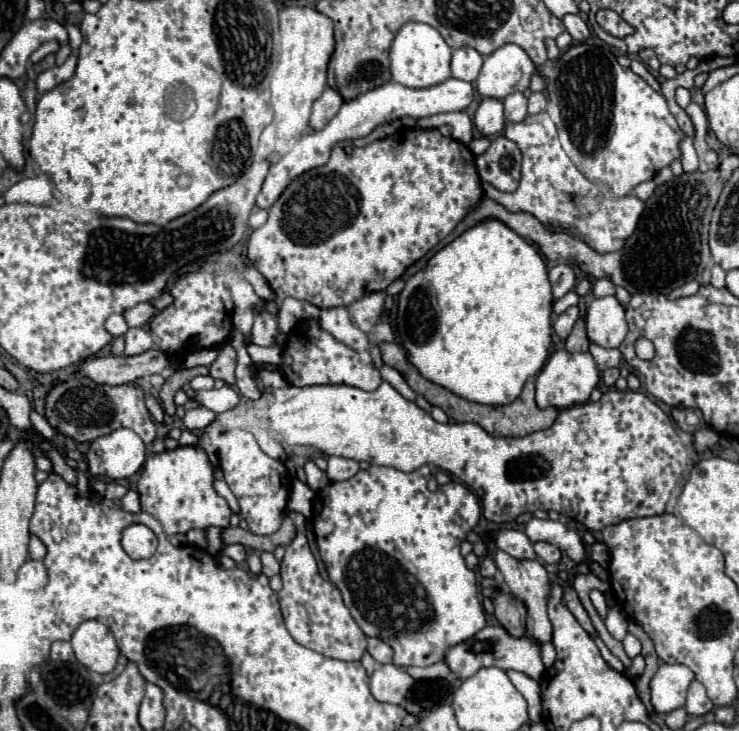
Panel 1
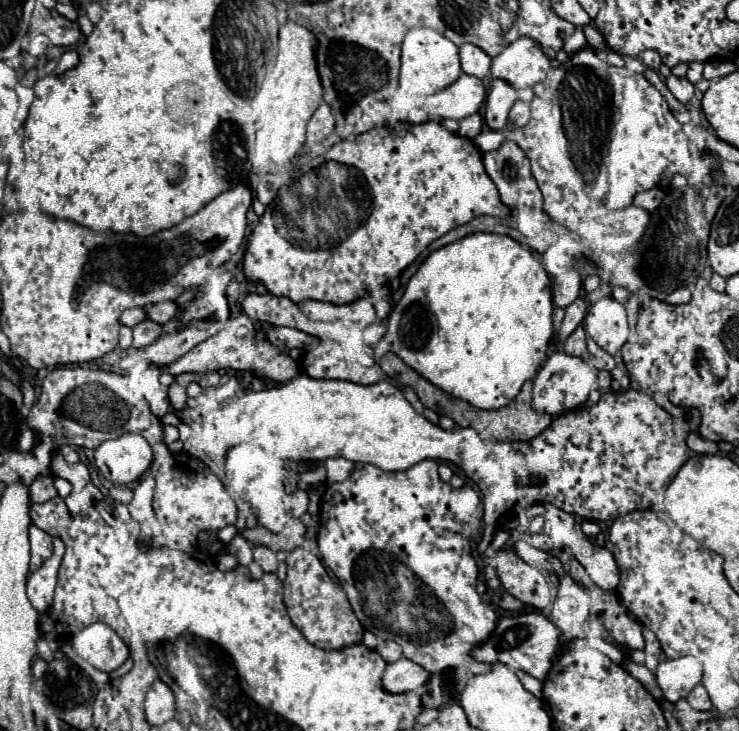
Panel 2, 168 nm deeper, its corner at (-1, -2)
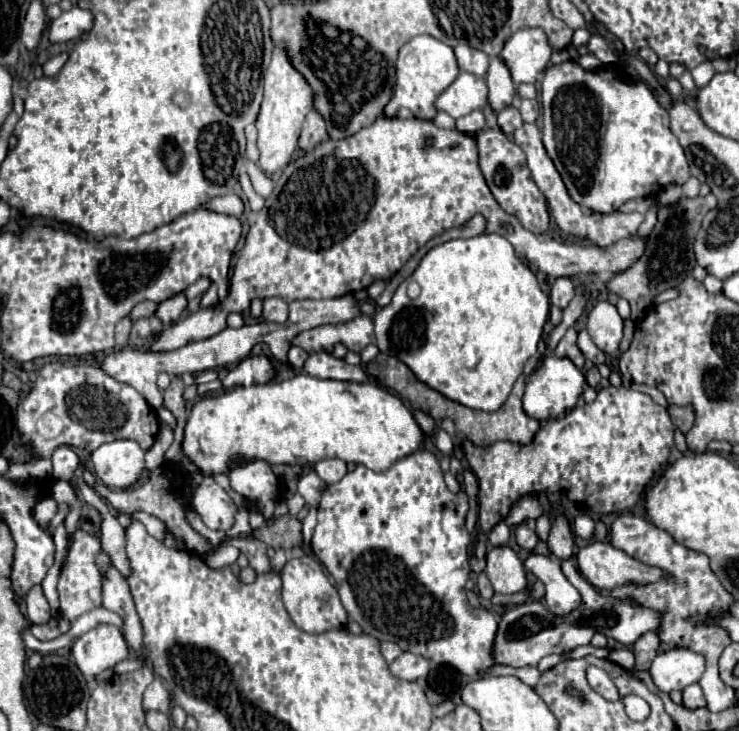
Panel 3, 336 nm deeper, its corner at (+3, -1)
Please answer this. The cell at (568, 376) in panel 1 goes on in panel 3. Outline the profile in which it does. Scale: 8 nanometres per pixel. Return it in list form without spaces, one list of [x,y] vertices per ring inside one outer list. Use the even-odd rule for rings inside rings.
[[[547,356],[541,360],[539,368],[529,376],[525,396],[523,396],[523,408],[531,418],[537,418],[537,420],[561,418],[571,408],[575,408],[579,396],[583,394],[583,386],[585,386],[583,370],[579,370],[569,358]]]

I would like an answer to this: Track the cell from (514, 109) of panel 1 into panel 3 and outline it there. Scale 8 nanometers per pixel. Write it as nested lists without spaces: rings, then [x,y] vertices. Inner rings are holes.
[[[507,106],[505,110],[501,110],[501,112],[497,114],[497,124],[499,124],[499,128],[501,128],[505,134],[513,134],[513,132],[523,124],[521,112],[519,112],[517,108],[513,108],[513,106]]]

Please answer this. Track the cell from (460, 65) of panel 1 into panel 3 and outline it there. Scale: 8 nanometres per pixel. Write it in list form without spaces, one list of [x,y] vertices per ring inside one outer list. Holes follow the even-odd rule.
[[[459,44],[459,46],[455,46],[455,56],[457,56],[457,62],[459,62],[459,70],[475,74],[475,76],[487,74],[489,58],[481,50],[475,50],[467,44]]]

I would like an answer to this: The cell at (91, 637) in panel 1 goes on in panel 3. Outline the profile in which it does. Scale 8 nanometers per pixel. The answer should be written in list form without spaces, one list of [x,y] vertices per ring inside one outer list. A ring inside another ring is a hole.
[[[97,624],[85,632],[73,642],[71,652],[85,676],[97,676],[129,656],[123,632],[113,624]]]

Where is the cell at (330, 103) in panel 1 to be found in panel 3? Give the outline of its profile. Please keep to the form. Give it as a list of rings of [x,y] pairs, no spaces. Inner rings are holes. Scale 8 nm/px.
[[[311,110],[305,118],[305,124],[303,124],[303,132],[301,132],[301,138],[299,138],[299,148],[309,152],[319,142],[323,142],[327,138],[329,136],[327,136],[327,126],[323,122],[323,116],[317,110]]]

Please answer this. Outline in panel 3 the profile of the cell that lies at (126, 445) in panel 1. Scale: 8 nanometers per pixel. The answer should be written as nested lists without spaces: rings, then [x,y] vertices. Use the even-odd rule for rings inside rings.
[[[135,440],[105,442],[91,452],[91,462],[99,480],[109,488],[129,488],[145,468],[143,450]]]

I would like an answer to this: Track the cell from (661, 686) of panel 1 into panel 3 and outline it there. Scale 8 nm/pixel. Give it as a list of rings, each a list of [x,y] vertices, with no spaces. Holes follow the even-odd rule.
[[[671,648],[663,654],[657,654],[649,672],[661,692],[671,692],[699,682],[703,670],[705,660],[701,654],[685,648]]]

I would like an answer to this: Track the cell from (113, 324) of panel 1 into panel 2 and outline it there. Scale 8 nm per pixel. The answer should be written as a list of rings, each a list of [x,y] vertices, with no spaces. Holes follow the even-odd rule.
[[[139,307],[127,309],[127,311],[123,311],[123,315],[121,315],[121,323],[127,325],[127,327],[135,327],[135,325],[141,323],[143,319],[145,319],[145,311],[139,309]]]

